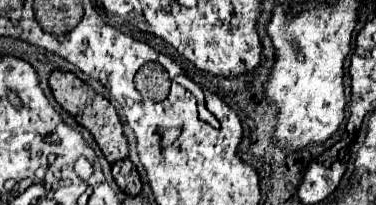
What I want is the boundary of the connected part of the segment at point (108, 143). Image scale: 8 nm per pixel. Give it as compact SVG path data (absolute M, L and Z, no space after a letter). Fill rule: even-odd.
M55 69L49 77L49 87L53 91L53 97L57 99L57 103L67 111L71 113L81 125L85 125L91 135L95 137L97 145L101 147L105 159L109 163L115 163L115 161L121 161L127 157L127 139L123 135L123 125L117 117L117 111L115 107L101 95L97 95L85 81L81 81L77 75L69 73L69 71L59 71Z

